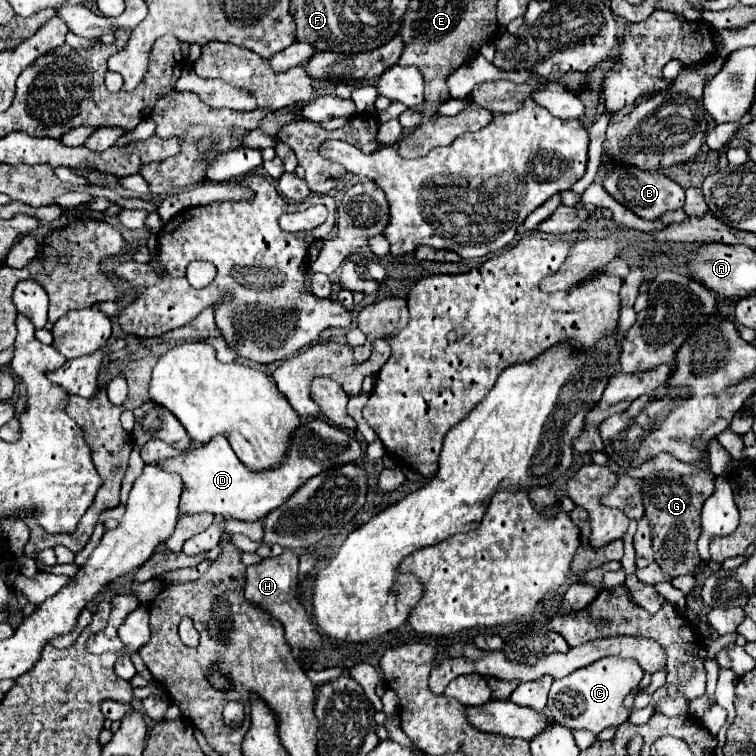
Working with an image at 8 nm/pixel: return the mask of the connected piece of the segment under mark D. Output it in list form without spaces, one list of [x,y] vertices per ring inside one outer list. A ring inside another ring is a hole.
[[[305,421],[291,437],[291,449],[287,461],[281,467],[253,473],[249,471],[233,453],[231,445],[223,435],[213,437],[195,449],[181,455],[159,461],[157,465],[169,473],[179,473],[183,479],[181,513],[213,513],[219,519],[239,519],[239,521],[259,521],[269,511],[277,509],[285,499],[289,499],[309,477],[315,477],[323,469],[343,463],[359,463],[363,451],[355,439],[349,439],[343,431],[335,435],[323,433],[323,421]]]

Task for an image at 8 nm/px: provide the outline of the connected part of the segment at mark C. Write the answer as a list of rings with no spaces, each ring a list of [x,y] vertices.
[[[605,657],[593,665],[581,667],[563,679],[555,679],[549,691],[547,709],[551,717],[567,729],[587,729],[601,733],[603,729],[619,727],[629,719],[629,709],[623,705],[623,699],[639,687],[645,671],[635,659]]]

